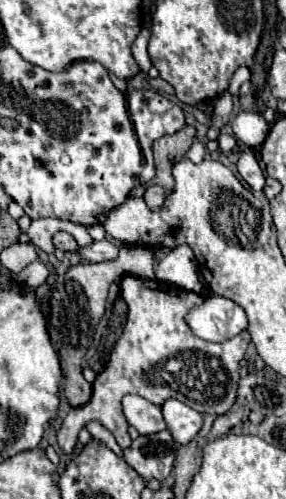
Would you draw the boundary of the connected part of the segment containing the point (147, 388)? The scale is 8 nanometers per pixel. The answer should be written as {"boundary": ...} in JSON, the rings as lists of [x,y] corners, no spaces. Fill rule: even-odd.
{"boundary":[[[125,277],[121,281],[121,295],[129,307],[127,325],[111,351],[109,365],[93,381],[91,401],[67,413],[57,435],[57,443],[63,453],[73,453],[79,431],[91,421],[99,421],[105,429],[109,429],[117,437],[121,449],[129,447],[131,439],[127,435],[127,421],[121,411],[121,399],[129,393],[137,393],[155,405],[161,405],[169,397],[175,397],[191,409],[209,415],[223,415],[235,403],[239,361],[245,357],[247,345],[251,343],[247,331],[223,343],[205,341],[193,335],[185,323],[185,315],[197,307],[197,303],[201,303],[201,295],[181,291],[181,287],[173,287],[171,283]],[[167,359],[169,385],[165,377]]]}

